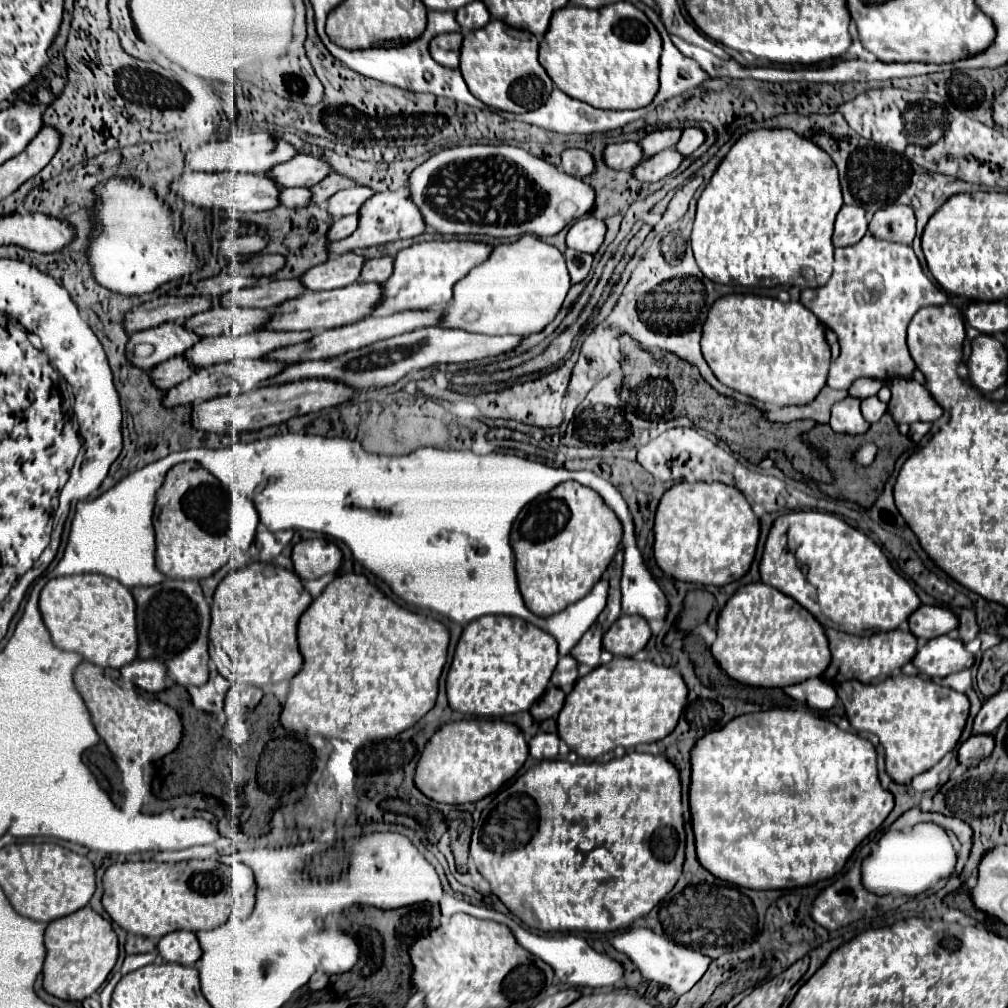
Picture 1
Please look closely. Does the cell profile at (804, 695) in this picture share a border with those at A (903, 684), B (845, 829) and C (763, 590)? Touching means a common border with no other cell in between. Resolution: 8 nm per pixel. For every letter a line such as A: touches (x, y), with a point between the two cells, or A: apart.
A: touches (836, 691)
B: touches (814, 710)
C: touches (803, 680)

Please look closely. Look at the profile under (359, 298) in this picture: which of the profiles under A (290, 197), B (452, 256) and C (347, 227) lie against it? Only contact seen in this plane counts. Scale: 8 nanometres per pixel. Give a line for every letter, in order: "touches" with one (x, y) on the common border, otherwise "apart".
A: apart
B: touches (381, 300)
C: apart

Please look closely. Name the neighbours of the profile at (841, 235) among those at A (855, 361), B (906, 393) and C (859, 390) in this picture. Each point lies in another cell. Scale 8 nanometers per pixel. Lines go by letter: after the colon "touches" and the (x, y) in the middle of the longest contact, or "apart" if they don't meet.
A: touches (859, 240)
B: apart
C: apart

